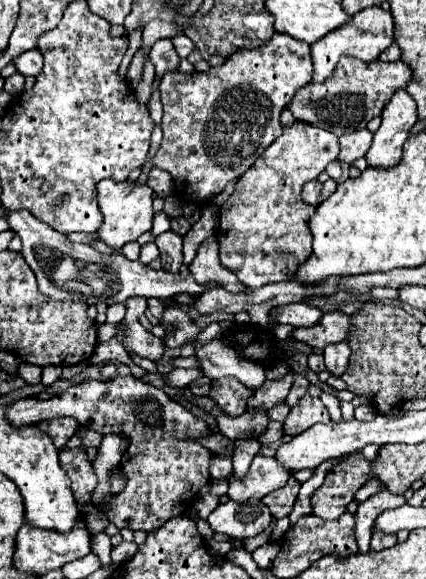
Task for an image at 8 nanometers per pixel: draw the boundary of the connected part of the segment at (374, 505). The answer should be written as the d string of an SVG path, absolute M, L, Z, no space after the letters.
M382 490L374 496L370 496L368 500L360 502L358 506L358 514L356 514L356 542L358 548L362 552L370 550L370 536L372 536L372 526L376 522L376 518L388 510L388 508L398 508L406 502L404 496L396 496L388 490Z

